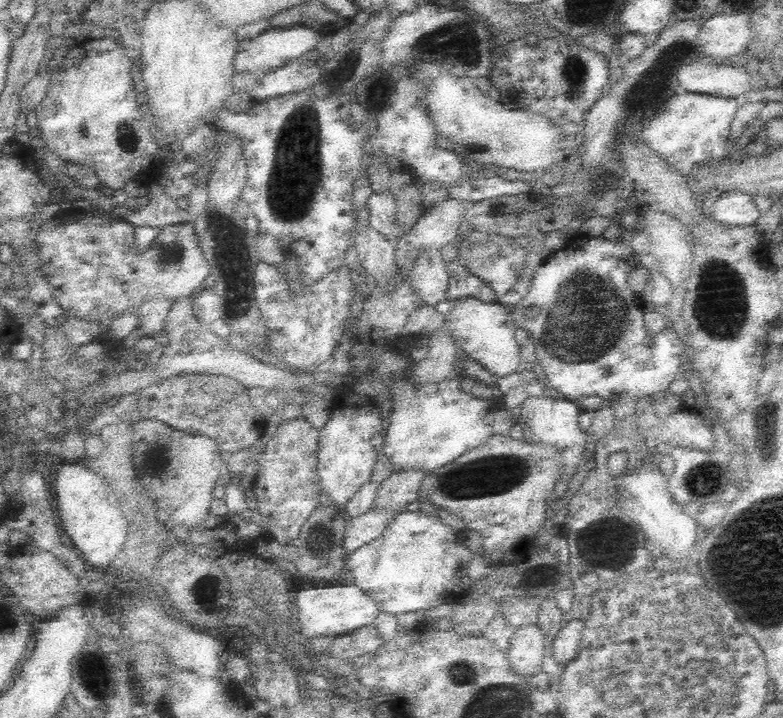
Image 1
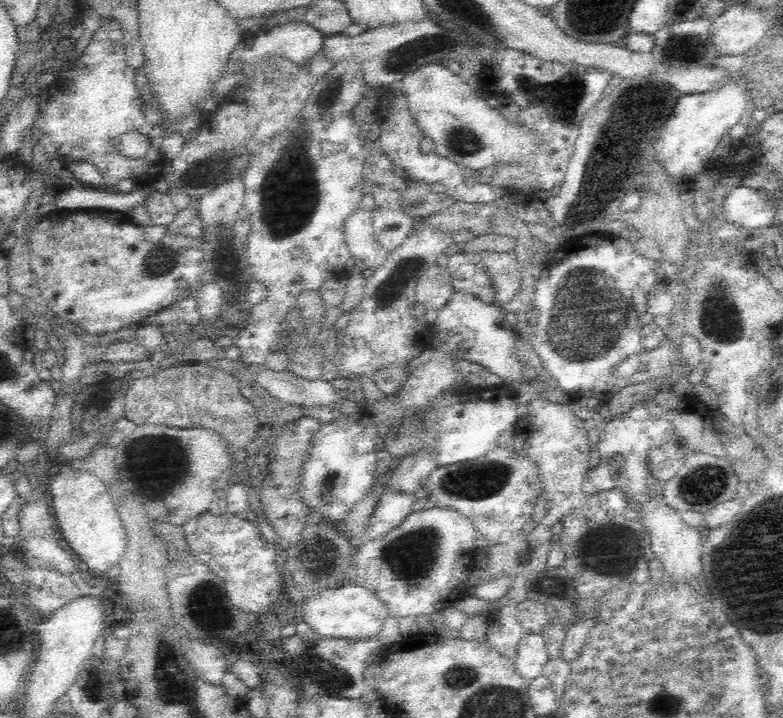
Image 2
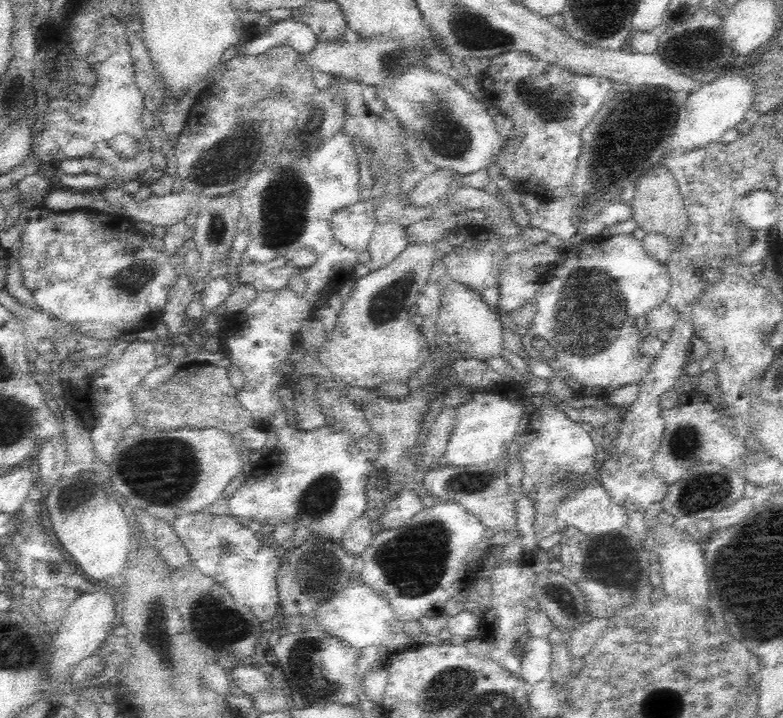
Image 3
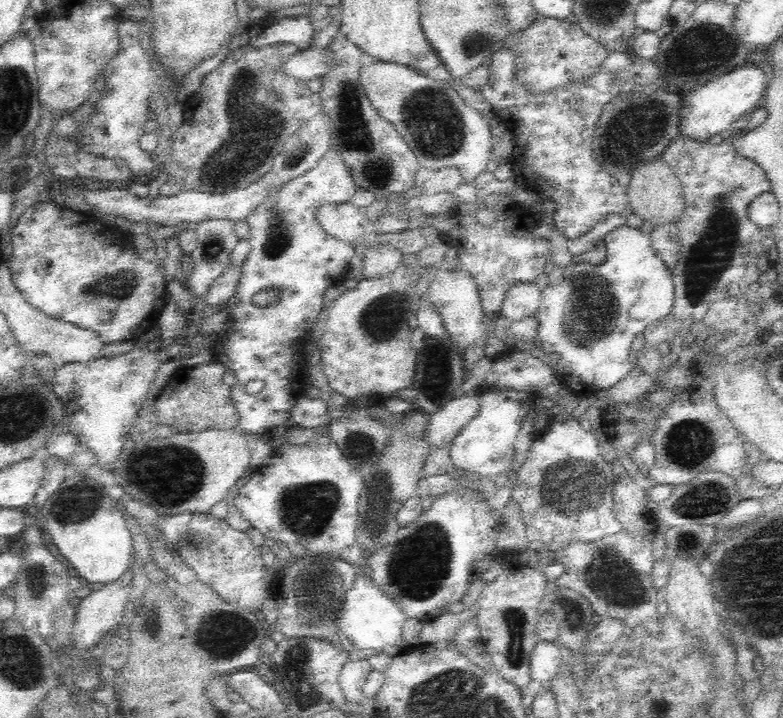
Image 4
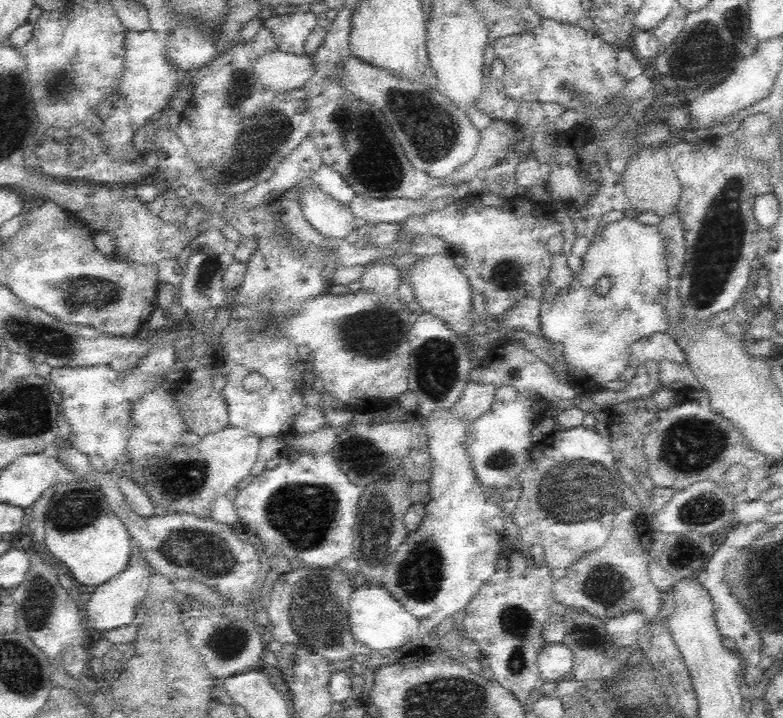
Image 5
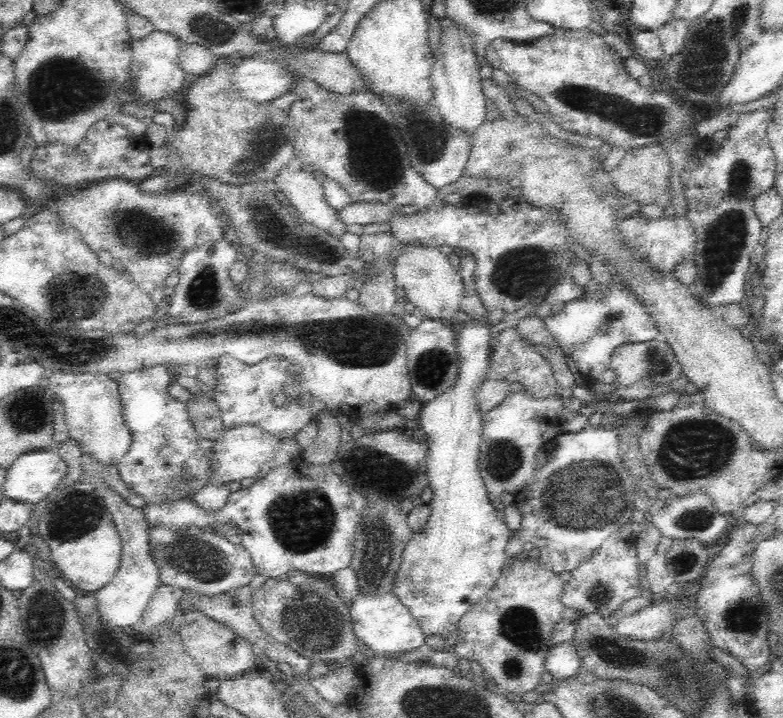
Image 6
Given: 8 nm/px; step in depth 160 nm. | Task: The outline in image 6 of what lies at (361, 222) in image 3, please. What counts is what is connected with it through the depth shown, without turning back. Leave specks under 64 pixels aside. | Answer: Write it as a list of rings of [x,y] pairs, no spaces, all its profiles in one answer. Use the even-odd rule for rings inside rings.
[[[284,167],[276,175],[274,181],[278,185],[278,190],[284,194],[293,208],[300,213],[303,222],[314,225],[337,239],[347,232],[347,224],[339,217],[338,210],[328,204],[324,194],[323,183],[314,176],[314,173],[294,169],[293,167]]]

